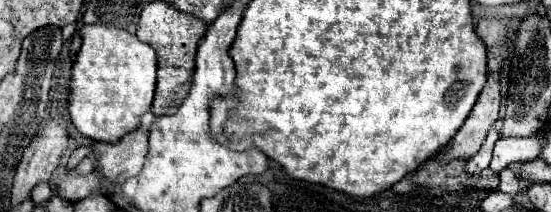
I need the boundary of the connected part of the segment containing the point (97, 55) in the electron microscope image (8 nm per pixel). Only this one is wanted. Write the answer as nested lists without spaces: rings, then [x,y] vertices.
[[[85,24],[79,34],[81,50],[73,62],[71,98],[67,98],[69,118],[91,140],[119,142],[121,136],[139,128],[139,118],[151,108],[157,80],[155,50],[115,26]]]

